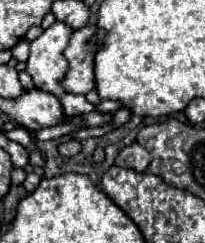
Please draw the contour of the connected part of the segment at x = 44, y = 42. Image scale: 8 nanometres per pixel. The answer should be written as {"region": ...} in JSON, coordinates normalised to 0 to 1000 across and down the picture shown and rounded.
{"region":[[[263,91],[244,115],[215,123],[205,148],[185,148],[176,165],[146,173],[146,230],[137,230],[137,255],[127,255],[127,296],[156,313],[156,337],[176,362],[215,370],[215,379],[244,379],[263,387],[302,444],[312,444],[312,477],[322,486],[351,486],[351,477],[380,477],[380,469],[420,469],[420,461],[449,461],[468,436],[439,428],[420,403],[410,403],[410,436],[400,436],[400,403],[371,395],[371,387],[332,387],[312,362],[302,362],[302,329],[332,296],[332,247],[312,239],[312,198],[332,189],[332,165],[351,148],[351,123],[332,99],[302,99],[302,91]]]}

